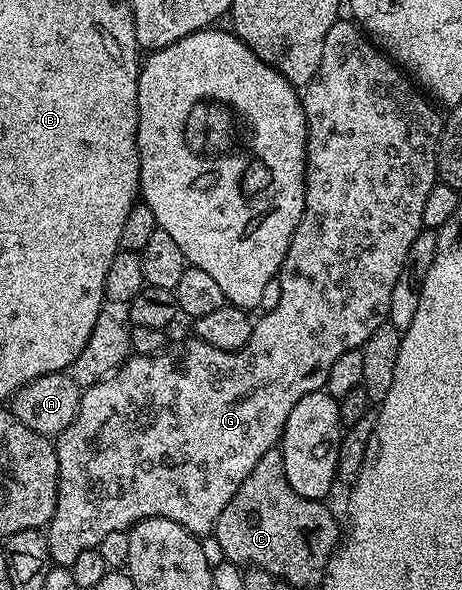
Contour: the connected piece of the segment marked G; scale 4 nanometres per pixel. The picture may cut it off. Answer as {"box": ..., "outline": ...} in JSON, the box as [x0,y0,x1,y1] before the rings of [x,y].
{"box":[45,20,443,566],"outline":[[[338,20],[331,24],[327,40],[323,44],[323,60],[319,60],[319,72],[303,90],[305,123],[307,124],[307,144],[305,145],[305,211],[295,228],[295,236],[287,248],[287,256],[281,265],[281,295],[275,308],[264,311],[253,324],[251,340],[238,350],[211,348],[196,336],[189,336],[186,342],[177,342],[160,354],[133,354],[108,378],[86,386],[81,391],[81,403],[75,420],[62,434],[56,435],[55,445],[58,456],[57,503],[54,516],[47,525],[45,539],[49,545],[49,557],[54,566],[75,564],[75,556],[84,550],[95,550],[111,532],[127,532],[136,522],[148,518],[175,520],[183,528],[198,536],[212,535],[217,527],[219,512],[231,504],[231,496],[239,492],[239,484],[251,476],[251,468],[263,460],[263,452],[274,449],[281,441],[287,416],[291,408],[303,400],[305,394],[322,389],[331,373],[331,364],[343,356],[343,352],[360,350],[365,341],[384,324],[389,316],[391,292],[403,264],[407,260],[407,248],[415,244],[423,229],[423,207],[431,188],[439,181],[437,172],[437,144],[441,141],[443,129],[442,115],[437,115],[434,103],[366,35],[360,26],[349,20]]]}

